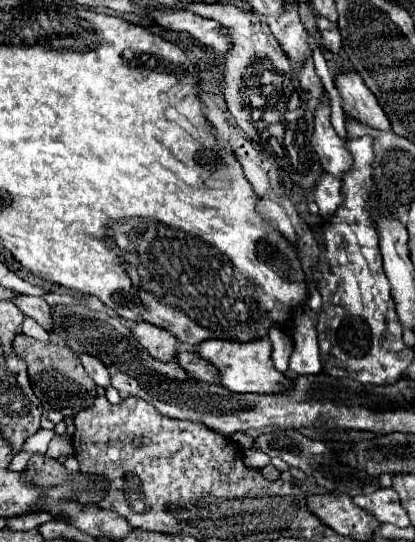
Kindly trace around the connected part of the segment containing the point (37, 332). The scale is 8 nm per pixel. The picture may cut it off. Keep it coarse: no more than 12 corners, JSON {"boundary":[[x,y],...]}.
{"boundary":[[25,316],[21,330],[41,342],[49,342],[47,334],[39,322]]}

